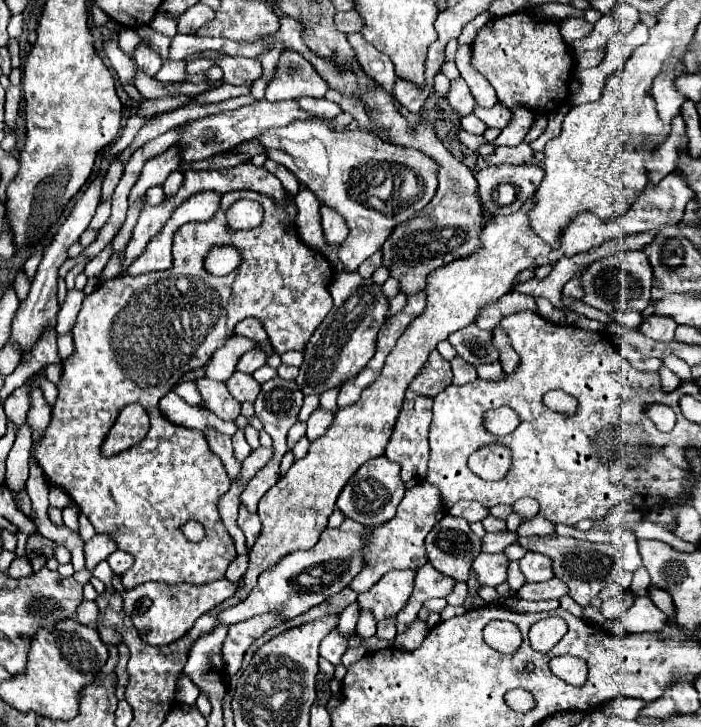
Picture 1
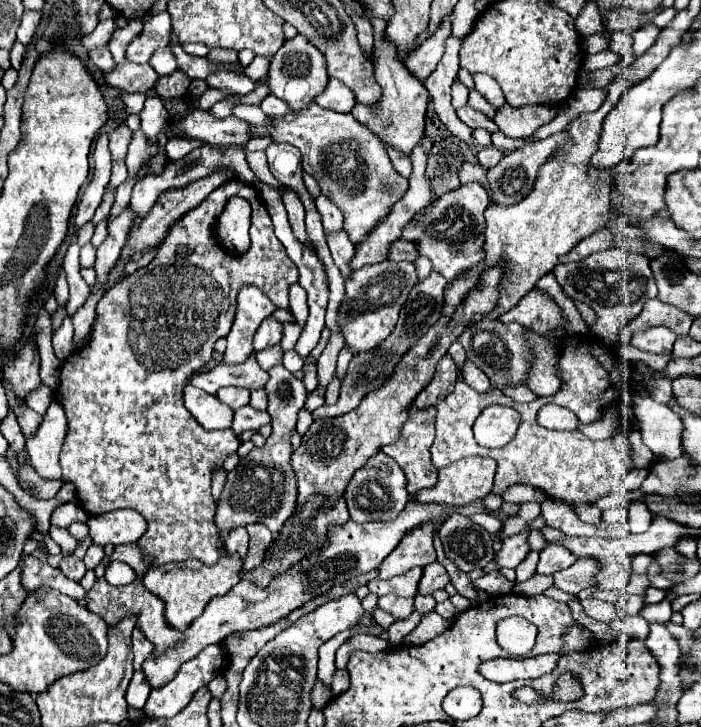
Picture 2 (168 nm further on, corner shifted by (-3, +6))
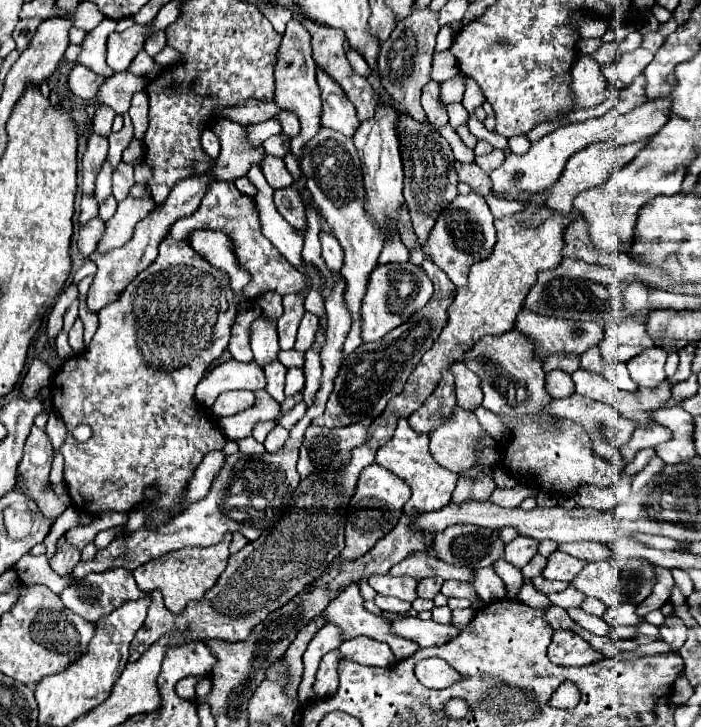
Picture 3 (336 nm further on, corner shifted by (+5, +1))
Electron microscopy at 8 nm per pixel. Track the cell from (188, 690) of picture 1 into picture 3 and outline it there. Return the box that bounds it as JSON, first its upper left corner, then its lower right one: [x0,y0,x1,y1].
[175,678,199,700]

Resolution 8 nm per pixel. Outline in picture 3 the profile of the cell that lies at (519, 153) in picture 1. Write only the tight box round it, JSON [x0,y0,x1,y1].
[455,162,491,196]

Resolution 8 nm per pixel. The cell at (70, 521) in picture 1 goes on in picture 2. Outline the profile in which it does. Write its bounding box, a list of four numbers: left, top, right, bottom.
[56,482,77,503]

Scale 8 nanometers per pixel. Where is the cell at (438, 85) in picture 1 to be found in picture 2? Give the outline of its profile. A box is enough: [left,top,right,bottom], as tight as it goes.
[424,35,473,143]

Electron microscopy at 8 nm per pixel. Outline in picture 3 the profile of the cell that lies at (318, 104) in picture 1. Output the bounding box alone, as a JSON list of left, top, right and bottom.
[317,68,359,138]

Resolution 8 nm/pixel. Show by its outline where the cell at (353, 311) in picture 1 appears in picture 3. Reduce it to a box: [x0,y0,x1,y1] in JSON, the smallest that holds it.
[361,262,433,342]

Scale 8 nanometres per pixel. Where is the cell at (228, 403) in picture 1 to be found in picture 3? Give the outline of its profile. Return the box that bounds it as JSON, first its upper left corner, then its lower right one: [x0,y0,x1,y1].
[211,390,255,418]

